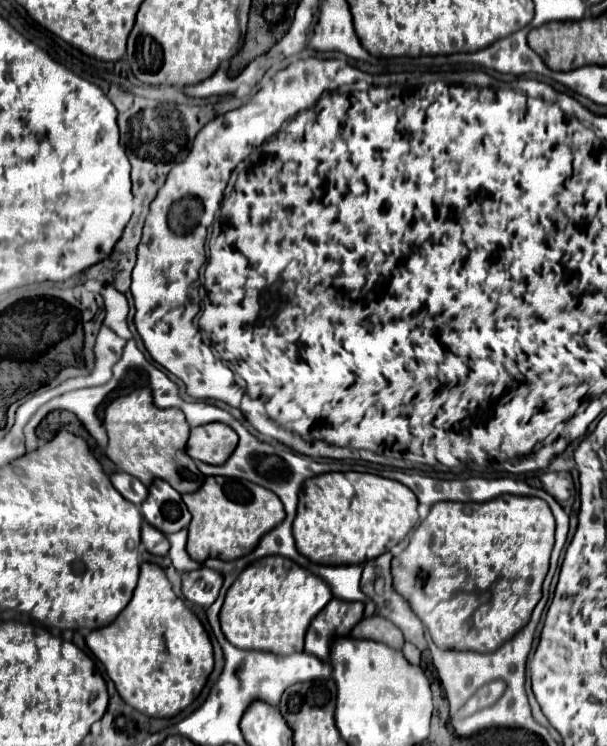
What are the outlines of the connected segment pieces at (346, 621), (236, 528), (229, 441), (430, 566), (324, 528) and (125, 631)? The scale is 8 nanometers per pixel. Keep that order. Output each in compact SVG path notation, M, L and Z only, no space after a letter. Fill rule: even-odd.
M339 598L329 600L329 604L313 618L305 634L305 652L327 660L329 642L337 636L347 636L361 618L363 602L345 602Z
M209 476L197 492L183 496L183 502L193 516L189 524L187 552L197 562L205 562L207 558L241 558L249 554L259 540L285 518L285 508L279 496L249 480Z
M205 424L191 428L187 454L207 464L223 464L237 446L237 434L227 424Z
M505 494L483 504L473 504L469 512L461 502L439 502L411 534L407 548L393 558L393 586L407 598L439 648L493 652L529 622L541 598L541 584L549 570L553 542L555 518L541 498ZM479 608L485 608L487 614L479 622L473 622L471 618Z
M327 472L305 482L293 522L297 550L317 564L361 564L399 544L419 522L417 496L401 482L361 472Z
M143 562L131 602L107 626L85 636L89 650L103 662L119 696L153 718L171 718L185 710L201 692L213 670L213 648L199 618L175 596L165 570Z

